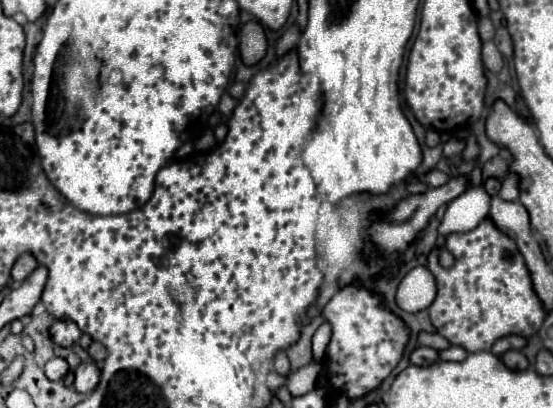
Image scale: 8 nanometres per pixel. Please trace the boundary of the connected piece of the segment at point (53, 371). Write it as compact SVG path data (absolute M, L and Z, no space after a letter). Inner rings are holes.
M53 357L53 359L47 361L47 365L45 365L45 375L47 375L51 381L63 379L63 377L67 375L67 371L69 371L69 365L67 365L67 361L61 359L61 357Z

